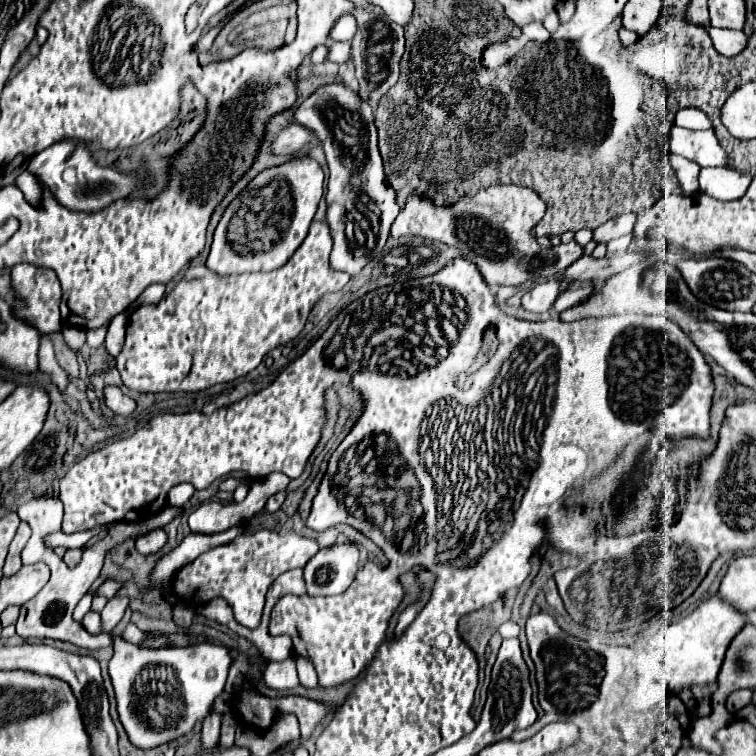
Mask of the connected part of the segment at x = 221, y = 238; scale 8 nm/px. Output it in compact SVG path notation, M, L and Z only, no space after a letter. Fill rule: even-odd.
M299 156L281 166L263 170L251 184L227 206L215 236L207 268L217 276L243 272L271 272L289 262L309 232L309 224L323 198L323 170L309 158ZM263 228L271 228L271 238L263 238Z

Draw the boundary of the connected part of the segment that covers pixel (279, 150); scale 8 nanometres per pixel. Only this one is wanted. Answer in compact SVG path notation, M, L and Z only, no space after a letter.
M289 124L273 142L275 154L295 154L305 144L309 144L315 138L315 134L309 128L303 128L303 124Z

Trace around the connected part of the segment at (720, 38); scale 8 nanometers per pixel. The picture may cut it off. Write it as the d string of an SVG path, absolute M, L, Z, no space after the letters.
M709 28L709 36L711 36L713 46L717 48L717 52L723 52L723 56L735 56L747 44L747 36L745 36L743 30Z

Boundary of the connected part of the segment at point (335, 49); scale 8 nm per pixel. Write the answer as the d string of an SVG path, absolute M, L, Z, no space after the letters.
M327 42L329 44L329 60L347 64L351 62L351 44L349 42Z

